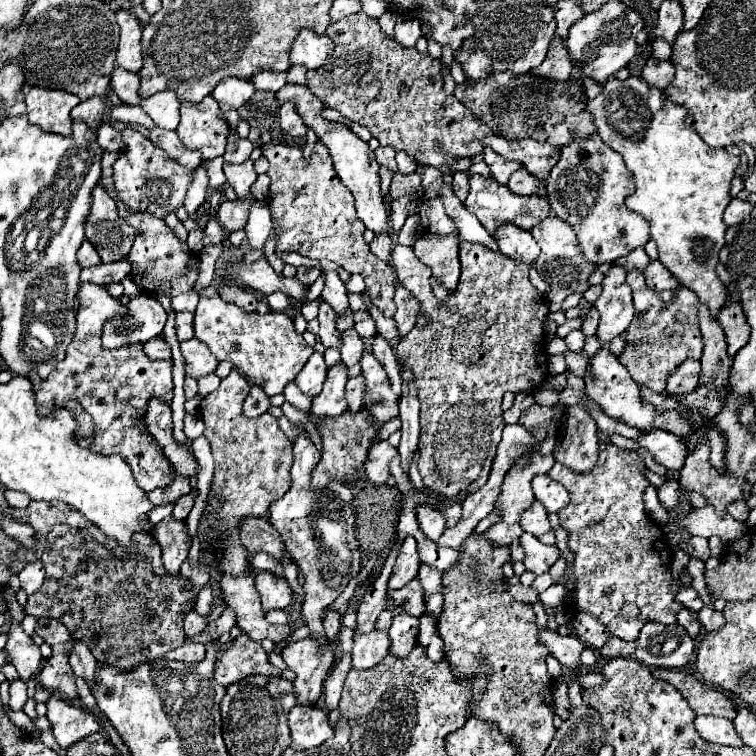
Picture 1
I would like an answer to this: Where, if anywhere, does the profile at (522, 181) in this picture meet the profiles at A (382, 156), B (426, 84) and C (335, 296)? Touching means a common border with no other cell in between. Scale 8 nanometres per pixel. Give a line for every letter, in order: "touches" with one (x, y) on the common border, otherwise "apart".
A: apart
B: touches (534, 174)
C: apart

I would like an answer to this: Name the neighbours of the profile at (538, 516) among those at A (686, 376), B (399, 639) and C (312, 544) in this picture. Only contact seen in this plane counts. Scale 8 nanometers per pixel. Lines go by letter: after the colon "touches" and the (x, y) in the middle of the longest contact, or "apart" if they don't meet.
A: apart
B: apart
C: apart

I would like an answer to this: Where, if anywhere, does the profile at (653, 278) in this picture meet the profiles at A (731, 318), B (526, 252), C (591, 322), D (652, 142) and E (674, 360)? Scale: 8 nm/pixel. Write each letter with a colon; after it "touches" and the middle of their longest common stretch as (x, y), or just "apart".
A: apart
B: apart
C: apart
D: touches (669, 272)
E: touches (653, 288)

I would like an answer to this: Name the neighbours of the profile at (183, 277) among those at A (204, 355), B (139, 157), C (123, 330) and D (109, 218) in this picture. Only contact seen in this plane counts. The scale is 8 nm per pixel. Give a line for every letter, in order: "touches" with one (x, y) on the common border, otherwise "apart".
A: apart
B: touches (138, 211)
C: touches (149, 295)
D: touches (127, 224)

